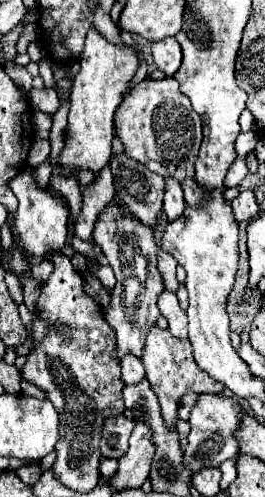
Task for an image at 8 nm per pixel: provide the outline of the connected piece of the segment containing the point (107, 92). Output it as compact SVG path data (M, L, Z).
M95 28L87 32L85 48L81 56L81 70L73 80L71 88L71 112L67 124L65 148L59 156L59 162L65 166L65 174L73 176L79 168L89 168L99 172L111 156L111 140L113 140L113 114L123 100L123 92L139 70L141 60L133 46L117 46L107 38L99 36Z

